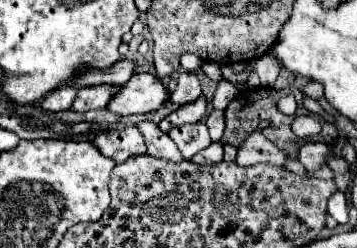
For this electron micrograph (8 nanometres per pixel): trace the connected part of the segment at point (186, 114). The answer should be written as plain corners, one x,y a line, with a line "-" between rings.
201,95
197,101
193,103
187,103
187,105
181,105
179,109
175,109
171,115
167,115
161,123
159,123
159,129
163,133
169,133
169,129
177,127
177,125
185,125
185,123
199,123
205,115
209,107
209,101
205,95

